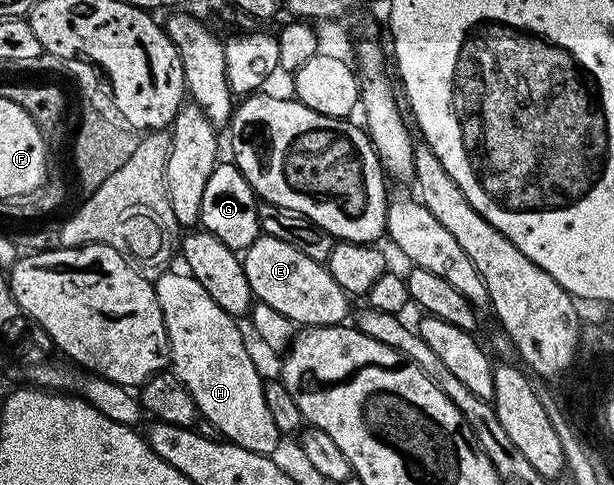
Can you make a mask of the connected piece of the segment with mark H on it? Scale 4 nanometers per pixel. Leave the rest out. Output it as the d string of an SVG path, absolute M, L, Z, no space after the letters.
M165 271L163 274L160 275L164 275L165 276L160 276L160 277L155 277L154 280L154 287L156 290L156 297L158 298L158 306L160 307L160 309L162 310L162 318L164 319L164 325L166 326L166 334L168 335L168 358L170 361L170 368L171 371L176 373L176 376L178 377L178 379L180 379L180 381L182 383L184 383L184 385L186 386L186 390L190 390L190 394L192 395L192 397L194 398L194 402L196 403L196 410L197 413L199 413L199 415L201 417L204 416L206 419L209 420L210 423L213 424L214 427L217 428L219 433L219 435L221 437L223 437L223 439L225 441L231 442L233 444L237 444L238 446L242 446L243 448L245 448L246 450L250 450L251 452L257 452L258 454L262 454L263 456L267 456L269 454L275 453L275 448L279 446L280 444L280 440L282 440L282 434L281 432L278 430L278 426L274 426L274 418L270 418L270 410L269 408L266 407L266 398L264 397L264 380L262 379L262 375L260 376L260 372L258 369L256 369L256 364L254 361L252 361L252 356L250 353L248 353L248 348L246 345L244 345L244 336L242 333L240 333L240 328L237 323L237 321L234 319L233 316L231 316L230 314L226 314L226 310L222 310L222 306L218 306L218 302L214 302L214 298L210 298L210 294L206 294L206 290L202 290L202 286L200 285L200 283L198 281L196 281L196 279L190 275L185 274L183 271L180 272L168 272Z

